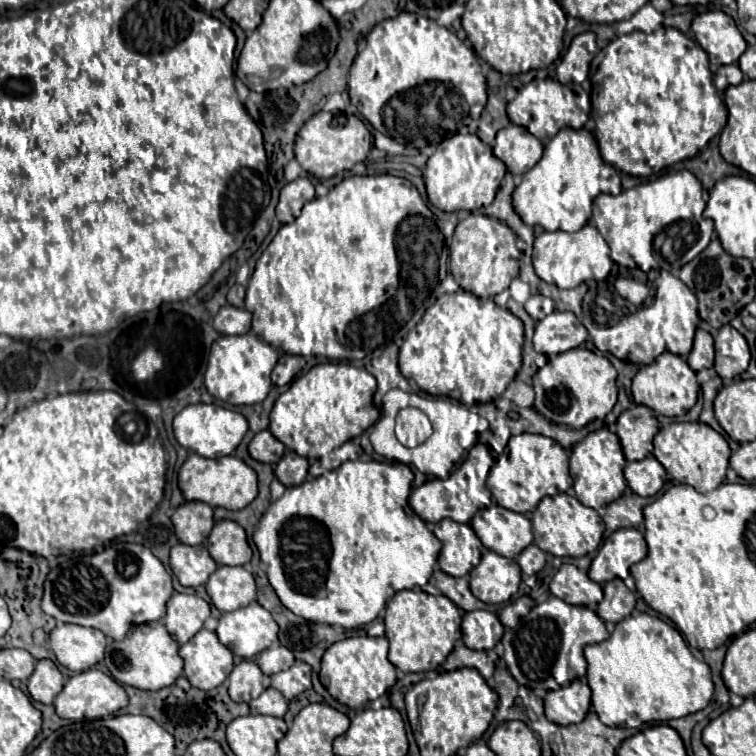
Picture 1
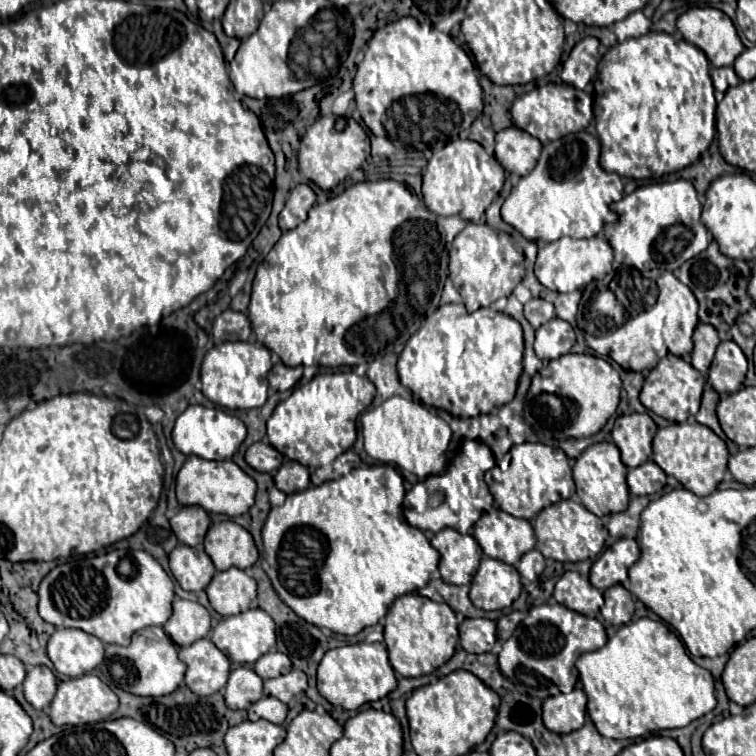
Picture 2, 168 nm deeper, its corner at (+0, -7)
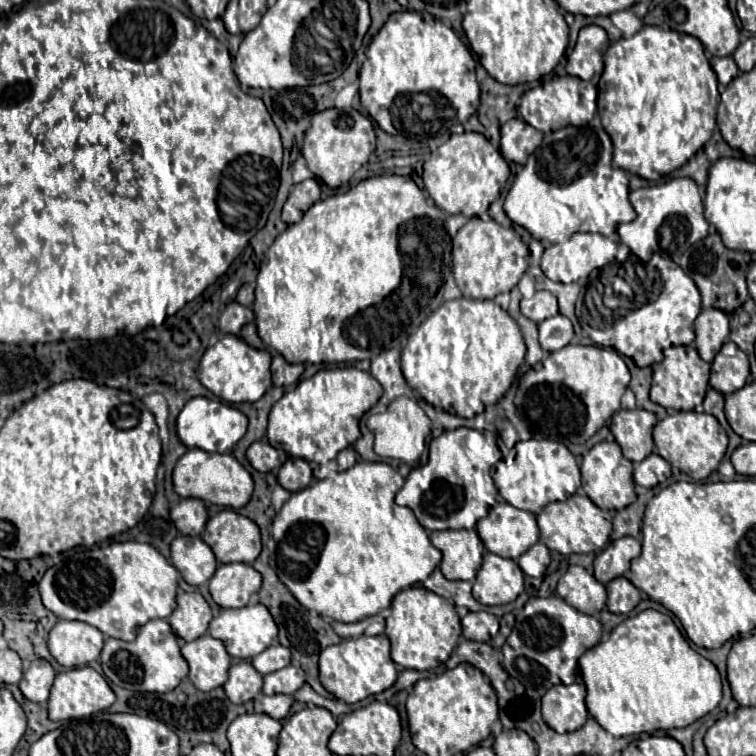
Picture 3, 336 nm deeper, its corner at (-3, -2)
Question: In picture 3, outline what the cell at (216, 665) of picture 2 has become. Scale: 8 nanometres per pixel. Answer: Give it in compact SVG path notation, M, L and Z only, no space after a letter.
M205 634L193 642L185 642L181 654L189 664L189 680L197 690L213 690L225 684L231 656L223 642Z

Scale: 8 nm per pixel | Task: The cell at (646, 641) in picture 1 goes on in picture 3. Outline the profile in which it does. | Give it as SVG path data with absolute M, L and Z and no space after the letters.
M643 610L633 618L623 620L613 628L607 640L599 642L579 658L581 676L587 688L587 710L599 722L601 728L613 736L629 736L655 730L685 728L717 708L721 700L721 676L713 662L697 654L681 630L673 624L673 618L657 610Z

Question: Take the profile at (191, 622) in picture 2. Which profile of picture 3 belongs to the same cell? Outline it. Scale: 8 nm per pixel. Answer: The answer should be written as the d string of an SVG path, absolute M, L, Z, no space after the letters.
M179 592L177 594L177 608L167 618L173 632L183 638L185 642L191 642L203 634L207 634L209 622L211 622L211 608L207 600L199 592Z

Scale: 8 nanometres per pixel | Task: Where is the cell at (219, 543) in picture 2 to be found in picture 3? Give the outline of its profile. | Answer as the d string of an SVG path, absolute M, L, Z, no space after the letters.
M221 510L209 518L203 530L203 542L211 546L215 558L221 564L251 564L261 552L259 526L233 510Z

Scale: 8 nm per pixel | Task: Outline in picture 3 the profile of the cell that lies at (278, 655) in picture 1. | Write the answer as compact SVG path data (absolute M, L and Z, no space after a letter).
M271 644L267 650L263 650L261 654L257 654L251 660L255 670L259 674L263 674L263 676L269 674L269 672L275 672L279 668L289 666L289 662L291 662L291 652L285 646L281 646L281 644Z

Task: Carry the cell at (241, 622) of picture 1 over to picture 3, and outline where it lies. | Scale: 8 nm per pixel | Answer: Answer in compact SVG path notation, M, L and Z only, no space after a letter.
M263 604L243 606L243 608L237 608L237 610L225 608L225 610L221 610L219 616L215 616L211 620L209 634L213 638L219 638L233 658L249 660L249 658L257 656L259 652L263 652L265 648L269 648L273 644L273 640L277 638L277 624Z

